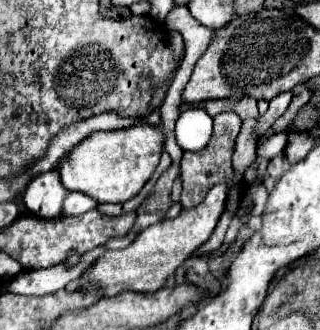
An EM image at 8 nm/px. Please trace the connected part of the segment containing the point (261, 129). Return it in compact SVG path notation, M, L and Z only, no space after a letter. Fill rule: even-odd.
M281 92L279 96L275 96L275 98L269 102L269 110L259 118L259 122L257 122L257 126L255 126L255 136L257 136L257 138L261 138L261 136L271 128L271 124L287 112L291 100L293 100L293 92Z

